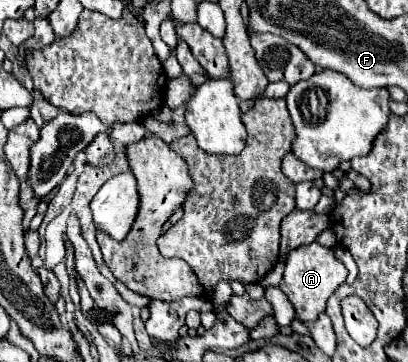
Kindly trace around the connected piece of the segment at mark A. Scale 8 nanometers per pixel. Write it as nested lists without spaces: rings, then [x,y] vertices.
[[[309,243],[309,245],[301,245],[301,247],[293,249],[287,255],[285,273],[283,273],[279,287],[289,297],[289,301],[293,303],[297,319],[311,321],[311,319],[317,319],[317,315],[325,311],[327,299],[345,281],[345,277],[347,277],[347,269],[341,261],[335,259],[331,249],[321,247],[319,243]]]

